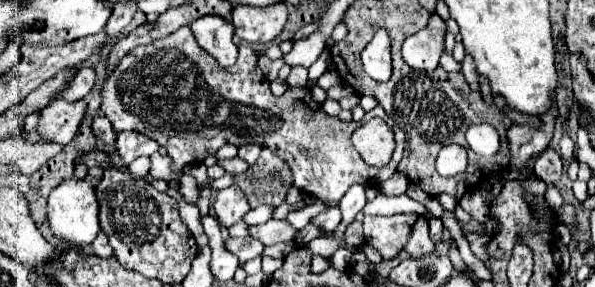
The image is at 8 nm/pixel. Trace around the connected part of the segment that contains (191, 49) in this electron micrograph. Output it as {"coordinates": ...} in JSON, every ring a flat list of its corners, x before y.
{"coordinates":[[183,26,173,34,159,38,147,46,137,46,135,50,131,50,127,56,121,58,121,62,115,66,111,76,107,76,101,88,101,112,111,120,113,130,117,134,123,130,133,130,157,140,159,146,165,146,171,158,173,172,181,174,185,166,203,162,209,154,215,154,219,146,225,142,227,144,237,142,237,146,255,142,271,148,273,152,277,152,277,156,281,156,291,166,295,188,313,194,317,200,321,200,327,206,337,206,351,184,377,184,397,172,397,164,403,158,403,146,406,144,405,133,380,105,377,105,375,110,371,110,369,116,365,113,362,121,366,122,373,117,382,118,394,132,396,149,391,162,385,168,373,168,363,162,363,158,351,144,351,134,361,125,361,122,354,120,341,122,339,118,327,116,321,110,321,106,311,98,311,92,307,88,289,88,283,96,275,98,269,90,269,80,265,80,261,68,257,66,257,52,251,46,247,46,245,42,239,44,237,64,225,70,219,68,217,62,197,46,191,34,193,34,191,28]]}

